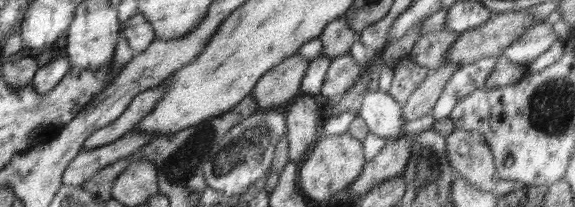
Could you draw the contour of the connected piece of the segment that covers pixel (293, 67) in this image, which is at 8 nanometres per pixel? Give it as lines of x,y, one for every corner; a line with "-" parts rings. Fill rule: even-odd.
299,54
284,59
269,69
252,89
258,110
282,108
300,92
300,85
310,61

